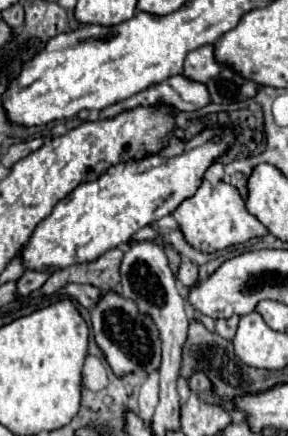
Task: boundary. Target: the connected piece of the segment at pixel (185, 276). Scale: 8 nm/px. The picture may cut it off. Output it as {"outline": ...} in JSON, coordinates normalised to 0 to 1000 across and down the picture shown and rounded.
{"outline":[[[628,601],[615,624],[615,647],[628,656],[670,656],[684,647],[684,610],[670,601]]]}

